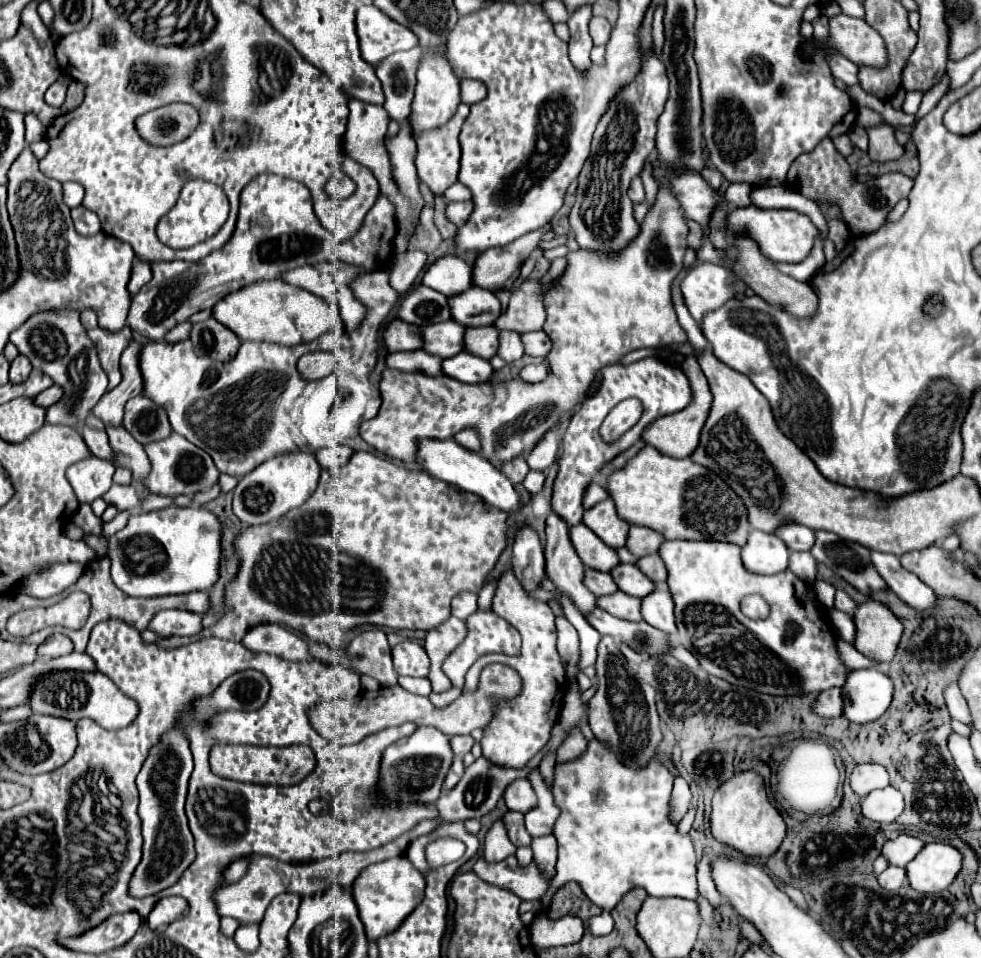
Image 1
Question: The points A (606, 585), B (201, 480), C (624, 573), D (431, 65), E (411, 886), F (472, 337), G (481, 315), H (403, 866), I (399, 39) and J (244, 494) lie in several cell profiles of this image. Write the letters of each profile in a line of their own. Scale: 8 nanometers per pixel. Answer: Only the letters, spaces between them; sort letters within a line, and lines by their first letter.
A
B
C
D
E H
F
G
I
J

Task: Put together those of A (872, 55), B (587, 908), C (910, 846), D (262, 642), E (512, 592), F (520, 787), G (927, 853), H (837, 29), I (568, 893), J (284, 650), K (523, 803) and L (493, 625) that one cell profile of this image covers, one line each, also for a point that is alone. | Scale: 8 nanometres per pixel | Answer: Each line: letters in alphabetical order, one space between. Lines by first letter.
A H
B I
C
D J
E
F K
G
L

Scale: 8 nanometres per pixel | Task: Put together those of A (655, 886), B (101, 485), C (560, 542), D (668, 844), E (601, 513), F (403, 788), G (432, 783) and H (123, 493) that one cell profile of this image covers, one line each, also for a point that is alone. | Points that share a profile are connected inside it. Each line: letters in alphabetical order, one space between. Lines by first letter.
A D
B
C
E
F G
H

